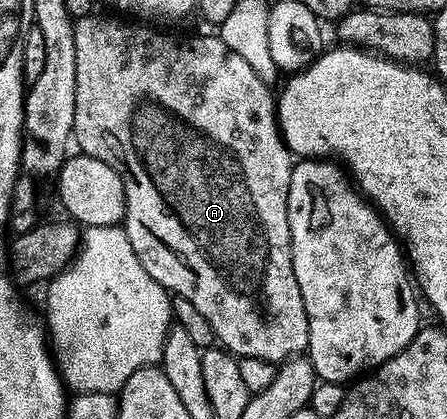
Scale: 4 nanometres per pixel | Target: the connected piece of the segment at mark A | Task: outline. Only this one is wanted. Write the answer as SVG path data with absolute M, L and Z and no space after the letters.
M95 16L79 17L74 23L74 39L76 40L76 116L74 117L73 141L81 153L92 156L96 160L104 160L104 164L116 168L116 172L124 184L124 196L126 197L124 229L128 240L132 240L132 248L136 252L140 264L144 264L144 272L148 272L148 276L152 276L152 280L159 282L171 295L177 296L177 294L179 294L184 301L191 302L191 304L194 305L195 312L210 325L211 332L222 341L219 343L239 359L247 360L246 358L259 358L262 362L278 362L274 364L282 364L285 363L282 362L285 358L290 358L293 354L302 354L309 344L308 314L304 310L304 299L300 296L299 285L296 282L296 275L293 271L292 244L290 243L288 224L289 180L292 179L292 172L296 162L290 153L290 149L282 140L281 130L278 129L276 98L272 90L270 94L271 87L263 82L260 76L256 76L256 72L252 72L248 60L244 60L244 56L236 56L236 52L232 52L232 48L228 48L228 44L224 44L221 37L194 38L191 42L181 42L180 39L173 38L170 34L161 34L160 31L153 30L153 28L158 28L150 24L138 24L142 26L133 26L130 22L117 22L114 18L94 17Z

